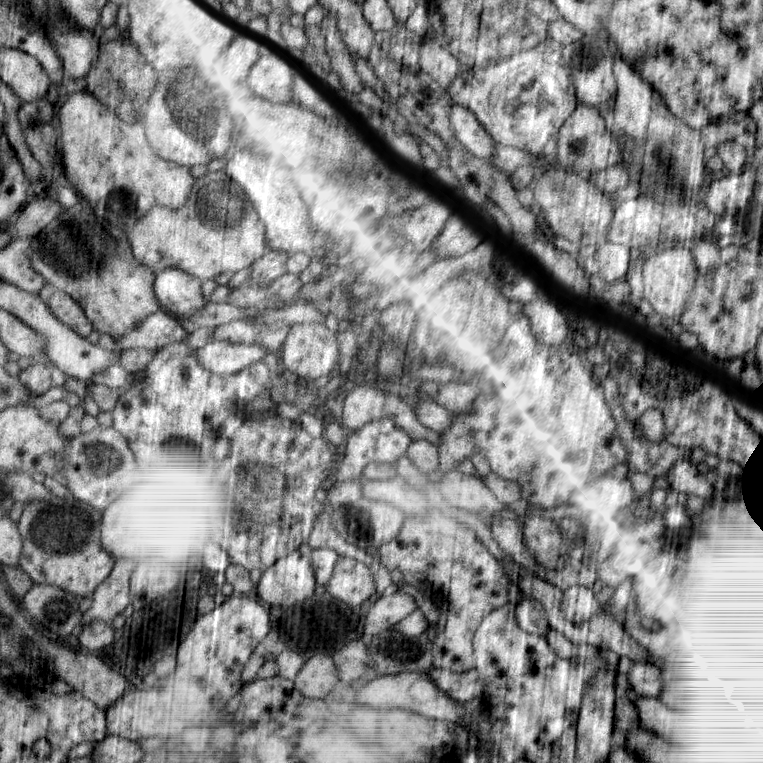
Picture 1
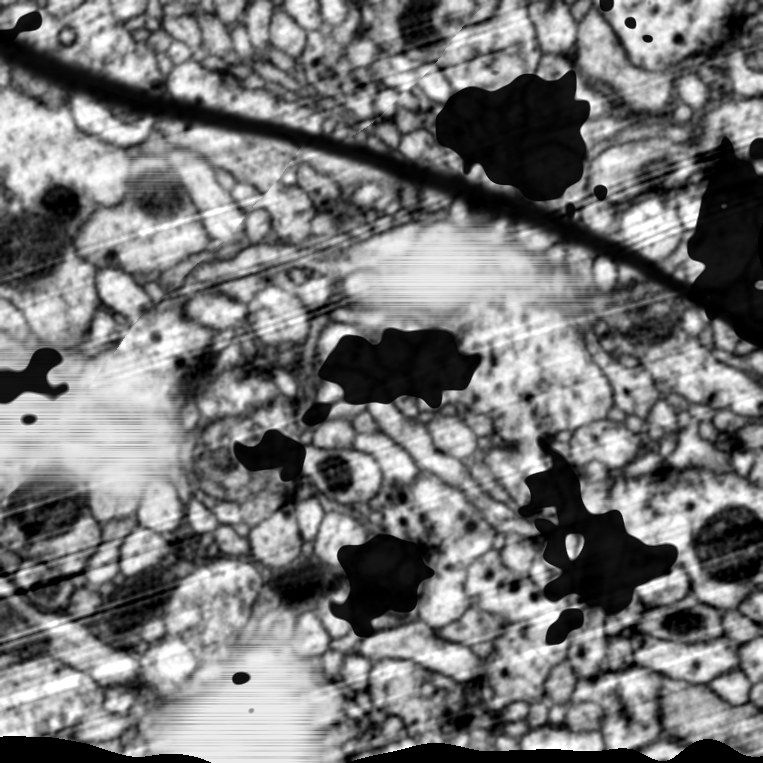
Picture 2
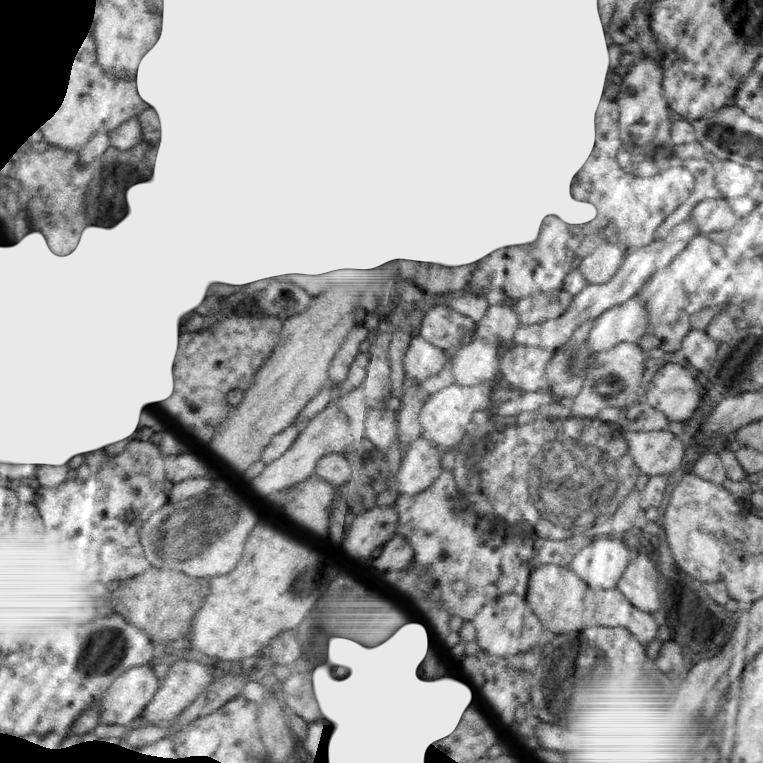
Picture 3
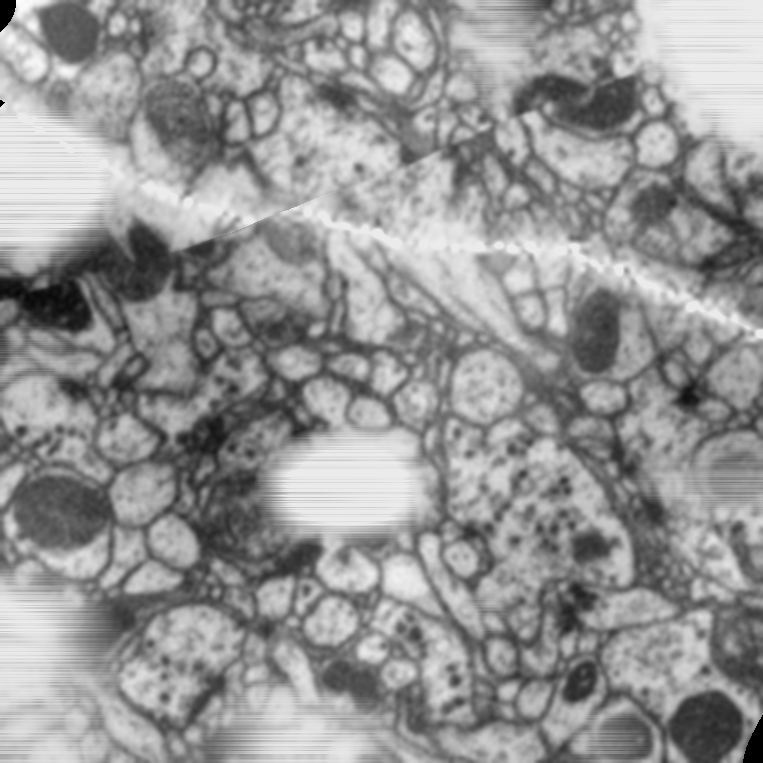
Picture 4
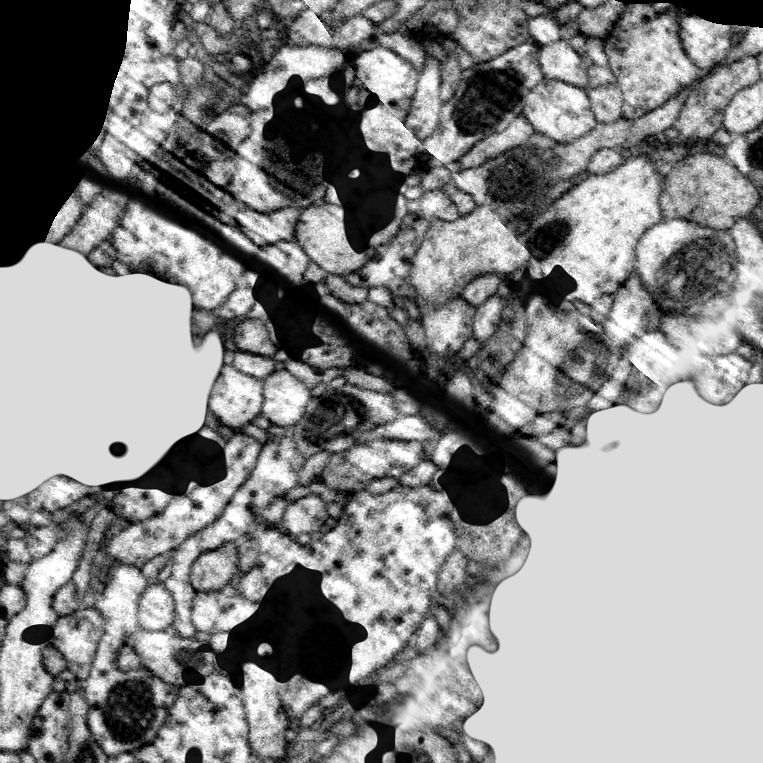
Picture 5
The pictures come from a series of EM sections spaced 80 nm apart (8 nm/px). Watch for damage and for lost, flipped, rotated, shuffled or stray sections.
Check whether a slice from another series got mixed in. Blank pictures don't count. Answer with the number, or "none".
none

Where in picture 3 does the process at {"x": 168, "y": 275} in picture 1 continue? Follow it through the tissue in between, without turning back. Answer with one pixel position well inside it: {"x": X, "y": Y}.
{"x": 372, "y": 528}

